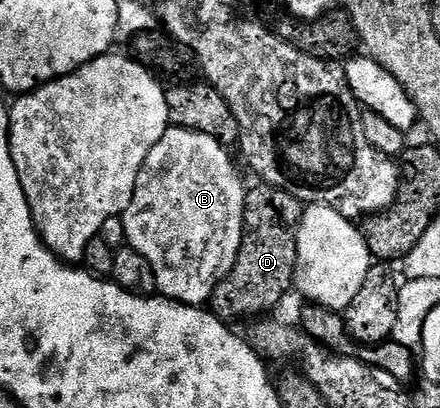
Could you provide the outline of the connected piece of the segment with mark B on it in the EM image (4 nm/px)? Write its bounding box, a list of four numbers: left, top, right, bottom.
[120,126,247,307]

